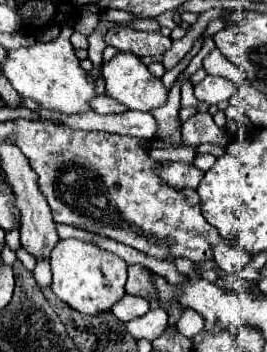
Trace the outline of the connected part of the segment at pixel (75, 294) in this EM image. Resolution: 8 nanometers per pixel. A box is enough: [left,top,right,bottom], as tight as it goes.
[52,240,126,316]

